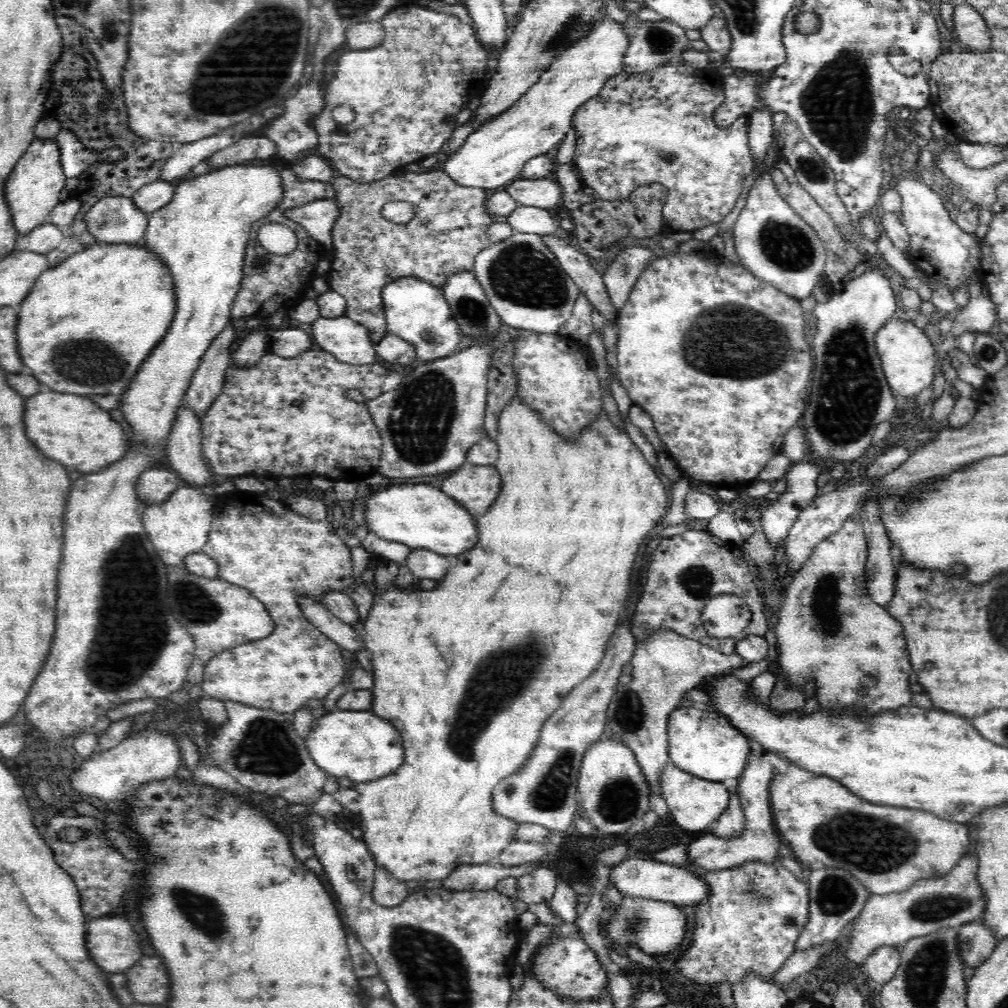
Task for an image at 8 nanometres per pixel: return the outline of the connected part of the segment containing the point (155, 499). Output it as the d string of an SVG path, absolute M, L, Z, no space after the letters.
M166 468L146 469L135 480L136 499L143 508L161 507L178 490L178 475Z

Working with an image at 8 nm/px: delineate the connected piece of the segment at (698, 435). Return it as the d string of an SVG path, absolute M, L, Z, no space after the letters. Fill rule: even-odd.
M708 248L706 251L668 254L653 259L638 276L627 304L622 306L616 316L616 323L619 330L616 343L617 376L632 402L650 414L656 432L667 448L666 453L679 470L692 479L714 484L716 489L726 486L737 488L755 480L768 461L781 450L784 436L800 421L802 410L806 410L806 394L809 393L814 357L804 333L804 309L800 306L800 300L783 294L777 286L764 282L742 265L736 265Z

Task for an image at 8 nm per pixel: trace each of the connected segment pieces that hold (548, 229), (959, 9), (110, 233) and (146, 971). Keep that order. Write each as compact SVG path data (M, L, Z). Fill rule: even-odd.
M520 204L506 216L507 223L518 232L550 234L559 232L552 214L544 208L521 206Z
M968 4L955 5L954 30L952 36L972 52L986 54L990 52L992 39L988 34L986 21L973 6Z
M106 197L98 200L82 220L96 242L122 244L142 243L148 218L131 198Z
M144 955L125 972L134 1000L140 1004L163 1005L170 994L171 979L158 955Z

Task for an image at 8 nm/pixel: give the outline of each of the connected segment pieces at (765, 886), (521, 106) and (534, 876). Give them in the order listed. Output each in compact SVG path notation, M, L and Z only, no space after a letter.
M750 861L734 869L708 871L703 878L709 893L704 900L692 905L694 927L692 944L674 958L680 975L700 986L720 987L721 984L737 986L749 973L768 980L795 951L796 944L809 920L809 888L790 870L781 864L768 865L762 861Z
M592 20L590 28L582 38L572 42L554 58L546 67L538 82L526 91L506 112L494 120L486 120L478 130L473 130L454 154L448 155L442 170L460 186L472 186L479 189L495 189L508 185L519 178L526 161L545 154L554 146L560 145L570 130L570 122L575 111L584 102L600 94L610 76L620 74L624 68L624 60L629 50L630 40L624 34L624 28L614 20Z
M538 867L517 880L516 897L526 904L549 903L554 896L558 878L552 870Z

